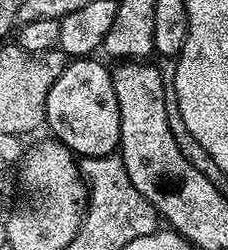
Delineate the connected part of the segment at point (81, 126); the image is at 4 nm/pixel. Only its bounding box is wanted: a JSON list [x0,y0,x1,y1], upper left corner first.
[46,56,121,158]

